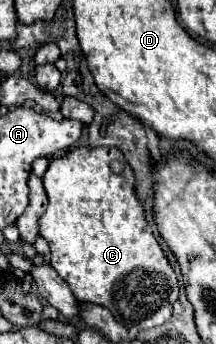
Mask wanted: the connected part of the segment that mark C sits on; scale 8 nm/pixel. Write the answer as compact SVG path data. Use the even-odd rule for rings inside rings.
M73 148L65 156L49 162L43 176L49 206L39 220L41 236L49 244L51 266L71 286L79 302L105 306L117 322L127 328L155 328L169 320L171 308L179 294L179 280L165 258L153 230L149 228L143 208L135 196L133 172L119 148Z

